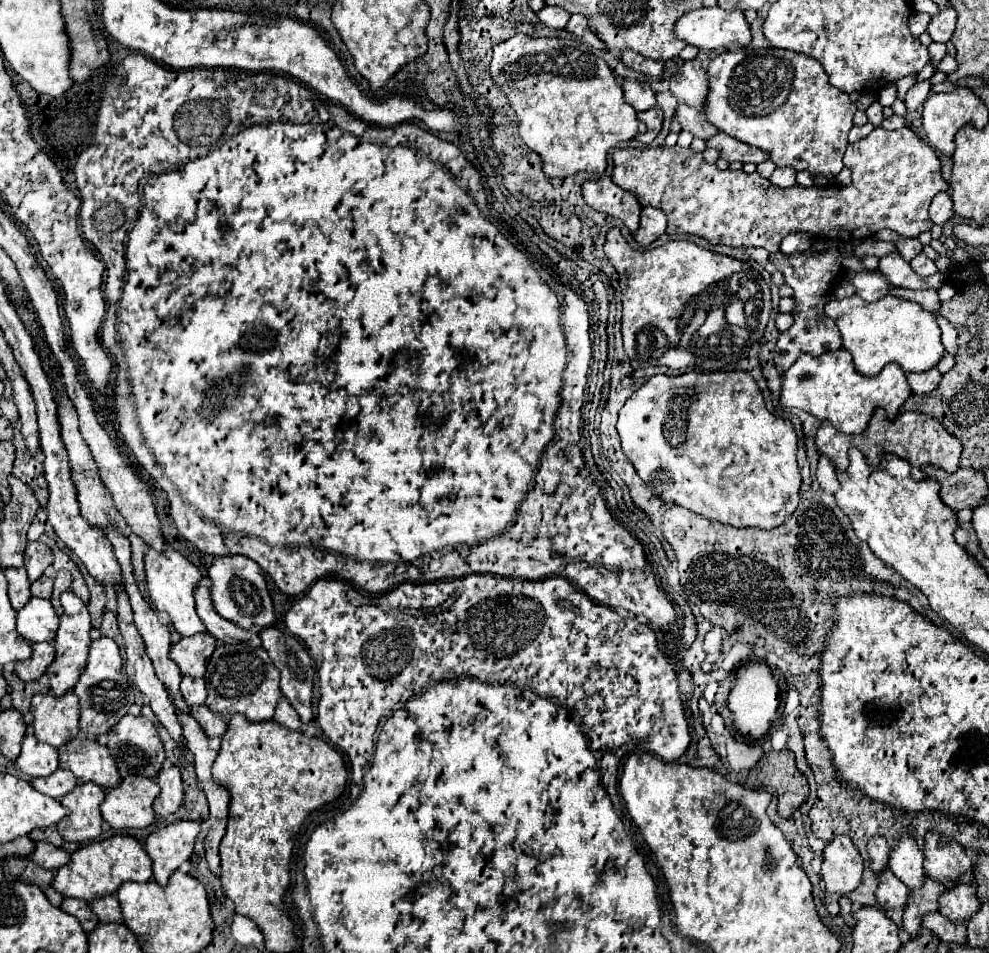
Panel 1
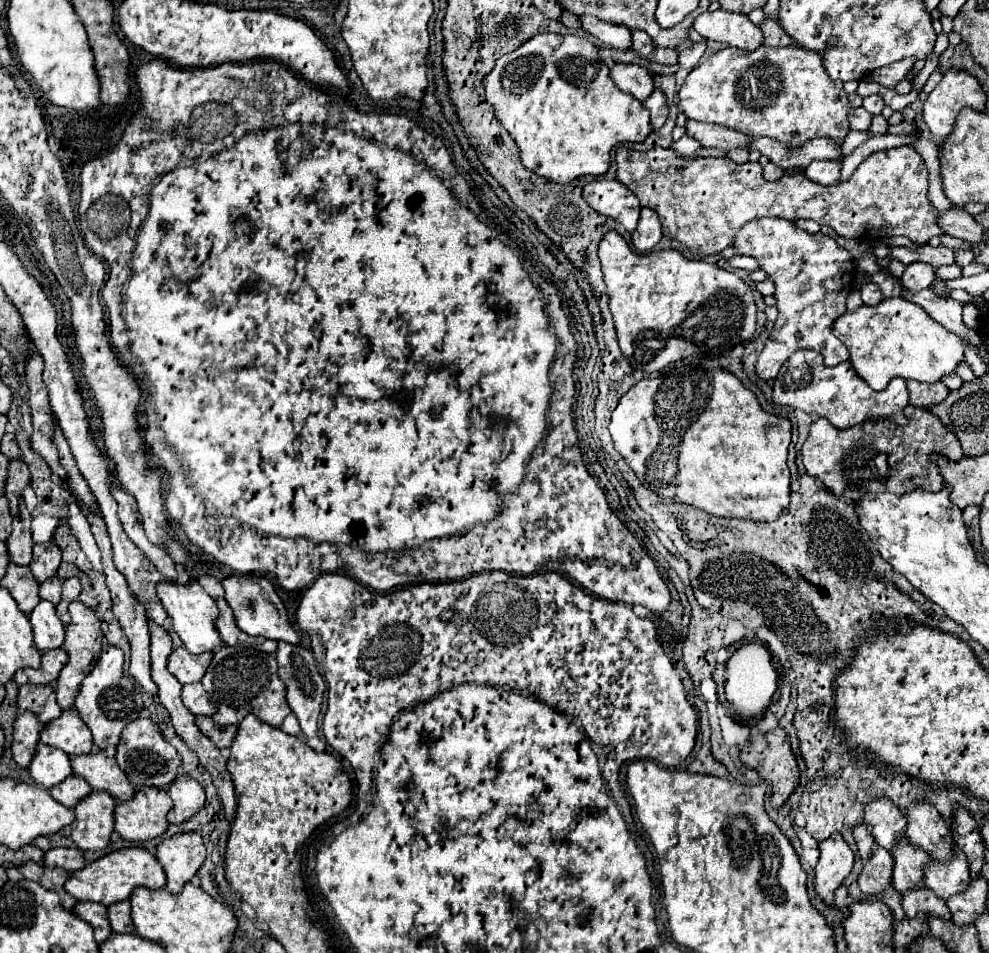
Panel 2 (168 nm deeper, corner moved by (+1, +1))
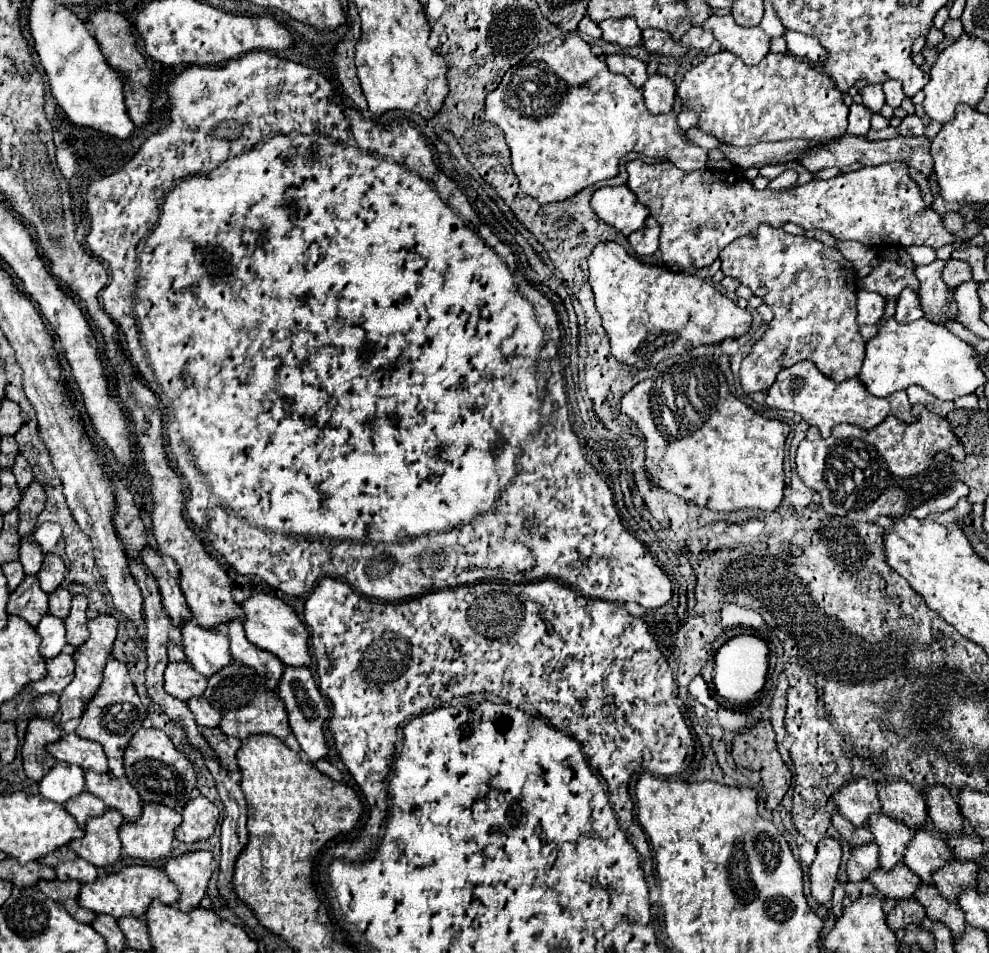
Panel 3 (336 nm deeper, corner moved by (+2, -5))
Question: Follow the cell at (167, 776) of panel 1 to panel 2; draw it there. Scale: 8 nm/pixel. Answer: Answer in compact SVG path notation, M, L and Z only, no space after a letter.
M179 774L173 786L169 786L169 798L173 800L173 808L169 810L167 820L171 824L181 824L189 820L205 804L205 790L191 776Z

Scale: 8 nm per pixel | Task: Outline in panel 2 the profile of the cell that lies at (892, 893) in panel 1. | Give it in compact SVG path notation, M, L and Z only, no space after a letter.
M875 850L859 876L859 888L863 894L875 896L887 890L893 882L893 856L887 850Z

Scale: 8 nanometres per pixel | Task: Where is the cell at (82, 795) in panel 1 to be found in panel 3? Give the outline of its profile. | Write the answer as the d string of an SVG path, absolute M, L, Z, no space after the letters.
M106 810L102 816L90 818L76 854L100 868L114 866L122 854L118 838L118 828L122 826L122 820L124 818L116 810Z

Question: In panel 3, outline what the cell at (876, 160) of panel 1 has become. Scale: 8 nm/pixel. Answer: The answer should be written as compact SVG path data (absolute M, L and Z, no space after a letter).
M632 160L632 162L628 162L626 170L628 170L628 176L630 176L630 178L628 178L628 188L638 196L638 200L640 200L642 204L646 204L646 206L650 208L650 214L652 214L652 216L660 222L660 226L662 226L662 232L660 232L660 252L662 252L664 264L666 264L666 266L676 266L676 268L680 268L680 270L692 268L692 266L694 266L694 268L710 266L730 242L734 242L736 238L742 238L744 234L754 234L756 228L764 223L776 228L780 228L786 223L793 223L801 226L805 230L822 229L828 232L828 234L833 234L836 240L858 240L858 242L862 242L862 244L866 244L866 246L880 246L880 244L882 244L882 246L904 246L904 248L908 248L908 246L930 246L930 248L940 248L940 246L944 246L944 244L952 244L956 250L964 250L964 248L966 248L964 242L954 240L954 238L950 236L950 232L948 232L948 230L944 228L944 224L942 224L942 216L936 214L936 212L922 200L920 188L918 188L918 184L908 176L908 166L906 166L904 162L890 162L890 164L880 164L880 166L866 166L866 168L860 168L860 170L856 170L856 172L838 174L836 178L830 178L830 180L812 180L812 182L808 182L808 184L804 184L804 186L796 186L796 188L788 188L788 190L762 190L762 192L754 190L752 184L750 184L750 180L746 180L746 178L742 178L742 176L718 176L718 174L714 174L714 172L710 172L710 170L682 172L680 168L676 168L676 166L672 166L672 164L668 164L668 166L666 166L666 164L646 164L646 162L642 162L642 160Z

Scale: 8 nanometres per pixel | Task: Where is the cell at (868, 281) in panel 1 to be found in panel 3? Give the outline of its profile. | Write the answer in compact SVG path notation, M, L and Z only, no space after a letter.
M858 292L858 324L860 326L872 326L878 324L878 320L884 316L886 302L880 300L876 292Z

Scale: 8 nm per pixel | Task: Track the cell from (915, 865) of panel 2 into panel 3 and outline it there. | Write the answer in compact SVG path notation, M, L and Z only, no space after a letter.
M878 812L868 820L868 830L874 834L876 844L880 846L880 868L892 870L898 862L902 862L906 846L912 838L912 830L900 820Z

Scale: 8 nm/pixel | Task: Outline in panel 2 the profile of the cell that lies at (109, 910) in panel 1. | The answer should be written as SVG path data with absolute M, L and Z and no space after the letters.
M117 902L117 906L107 906L107 916L109 916L113 932L135 934L135 926L131 922L131 904L129 902Z

